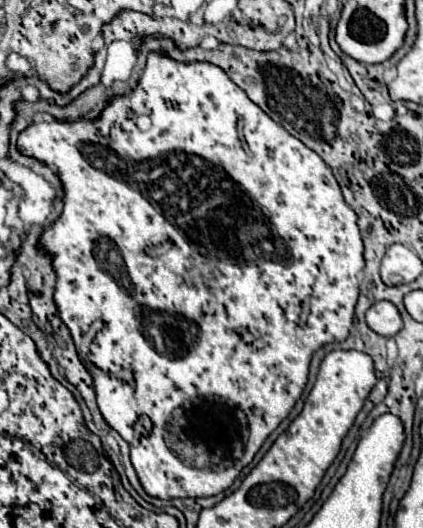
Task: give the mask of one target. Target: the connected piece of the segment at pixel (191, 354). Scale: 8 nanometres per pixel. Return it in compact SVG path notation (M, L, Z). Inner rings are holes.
M153 52L147 58L147 66L137 88L127 96L113 98L111 104L101 112L99 120L51 120L31 124L25 132L19 134L17 148L29 156L53 164L59 170L61 182L65 186L63 214L41 236L41 246L45 246L47 252L55 254L55 304L59 308L61 320L71 330L75 346L89 348L97 406L107 424L117 430L125 442L129 442L131 462L145 492L161 500L201 498L225 492L239 476L239 472L247 466L247 462L253 460L265 438L279 426L283 418L287 418L303 394L313 352L325 344L343 342L353 326L355 304L359 298L357 274L365 266L363 240L357 226L357 214L343 200L339 182L331 174L331 168L311 148L291 136L281 124L271 120L255 102L251 102L247 94L237 84L233 84L221 68L203 62L181 64ZM239 196L243 196L243 200L251 200L251 208L255 208L255 212L267 220L267 236L275 236L275 252L267 252L267 260L259 260L259 256L255 256L255 248L251 248L247 256L235 256L235 252L215 256L215 224L219 224L219 212L231 212L231 208L237 208ZM219 404L223 404L221 410L225 412L223 426L229 424L231 430L217 428L215 408L219 408Z

